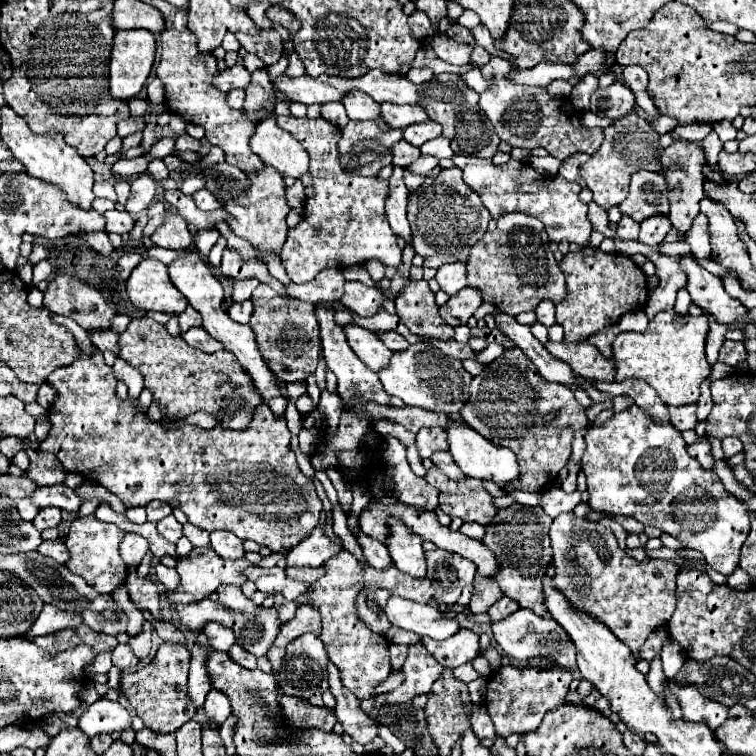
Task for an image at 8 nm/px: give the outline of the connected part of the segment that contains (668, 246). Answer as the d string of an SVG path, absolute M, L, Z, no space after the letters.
M680 241L674 243L662 242L659 245L657 245L656 248L661 253L669 256L681 257L692 255L692 251L689 248L689 244Z

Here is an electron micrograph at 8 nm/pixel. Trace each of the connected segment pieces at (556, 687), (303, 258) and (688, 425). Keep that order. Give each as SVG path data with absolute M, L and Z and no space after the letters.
M501 667L487 685L485 707L495 725L495 733L499 737L507 737L511 733L525 735L539 727L545 711L565 703L565 695L573 681L573 671L565 669L541 669L541 667Z
M277 117L279 127L291 133L309 153L311 165L309 165L309 175L313 177L313 189L315 195L305 201L305 217L303 221L295 227L289 229L287 241L281 249L281 261L287 269L287 275L291 277L293 283L307 283L317 277L317 273L325 267L349 267L349 265L363 265L369 259L379 259L383 265L399 267L401 265L401 249L397 245L397 237L391 231L385 215L385 199L389 195L389 181L379 179L379 177L361 177L353 171L347 171L339 163L339 139L341 139L341 129L333 127L331 123L325 123L325 119L297 119L297 117Z
M683 405L683 407L669 407L669 415L671 415L671 423L679 429L695 429L697 425L697 417L695 417L697 405Z

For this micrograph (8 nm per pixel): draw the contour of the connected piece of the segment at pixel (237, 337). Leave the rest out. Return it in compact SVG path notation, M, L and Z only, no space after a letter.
M189 253L185 257L179 257L175 261L169 263L169 277L173 281L173 285L187 297L189 305L201 313L203 317L203 329L217 341L223 343L223 347L227 351L231 351L233 355L237 355L239 363L245 367L245 371L253 377L261 397L265 403L269 403L269 407L273 407L275 415L283 415L287 401L281 399L281 391L277 391L277 383L275 383L275 375L269 371L269 367L265 367L265 359L261 359L261 351L257 351L257 343L255 343L255 335L251 331L249 325L241 325L241 323L233 323L233 319L229 319L229 315L223 311L221 303L223 303L223 285L219 283L219 279L213 275L209 263L199 255L199 253Z

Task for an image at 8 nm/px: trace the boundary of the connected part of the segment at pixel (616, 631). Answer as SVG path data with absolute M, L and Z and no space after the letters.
M563 513L551 523L549 535L553 543L553 563L557 567L557 579L553 581L557 583L557 587L561 587L561 591L565 591L565 595L569 595L573 603L577 603L577 607L581 607L581 611L597 615L597 619L601 619L601 623L605 623L613 631L613 635L621 639L627 647L631 647L631 651L637 655L637 649L645 643L649 633L665 625L675 611L675 575L679 573L679 567L663 559L631 559L617 545L613 531L603 527L601 523L575 519L573 525L575 531L571 531L571 513Z

